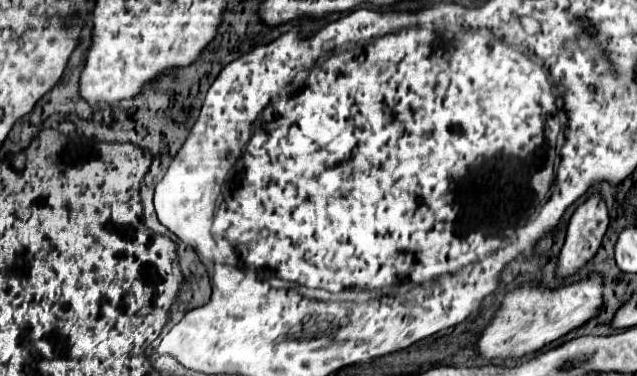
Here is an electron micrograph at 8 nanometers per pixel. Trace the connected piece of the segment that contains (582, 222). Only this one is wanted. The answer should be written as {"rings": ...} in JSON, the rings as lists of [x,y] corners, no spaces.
{"rings":[[[594,191],[572,215],[568,225],[566,243],[558,259],[558,275],[566,277],[576,273],[600,247],[608,229],[608,209],[598,191]]]}

